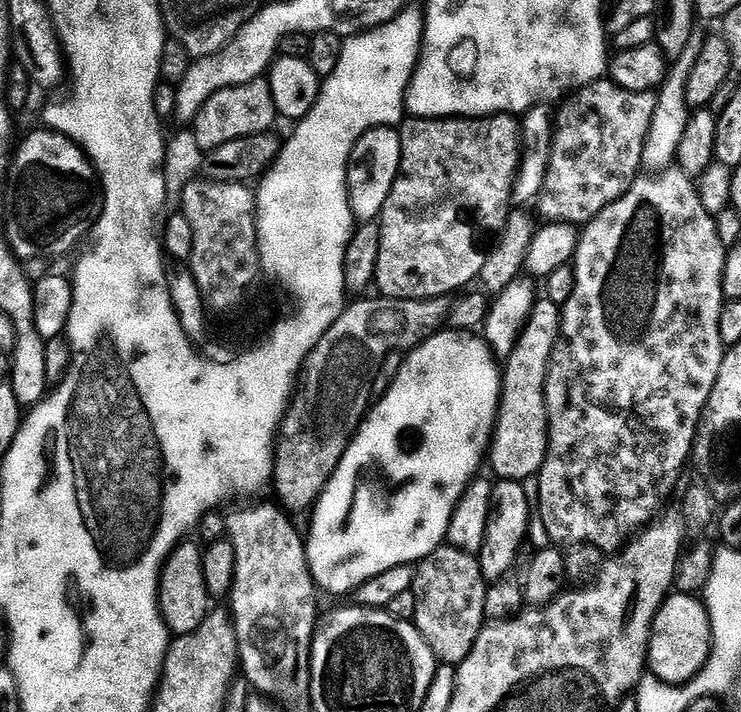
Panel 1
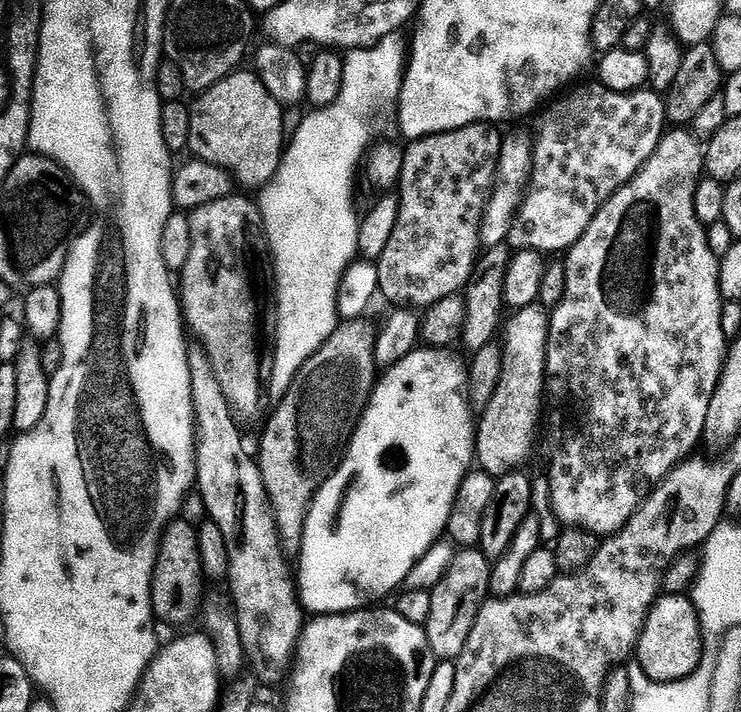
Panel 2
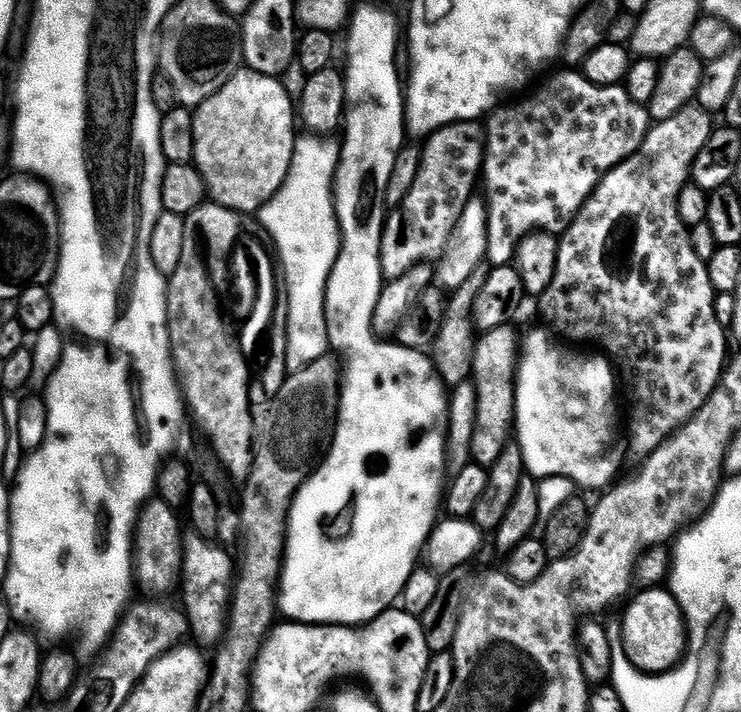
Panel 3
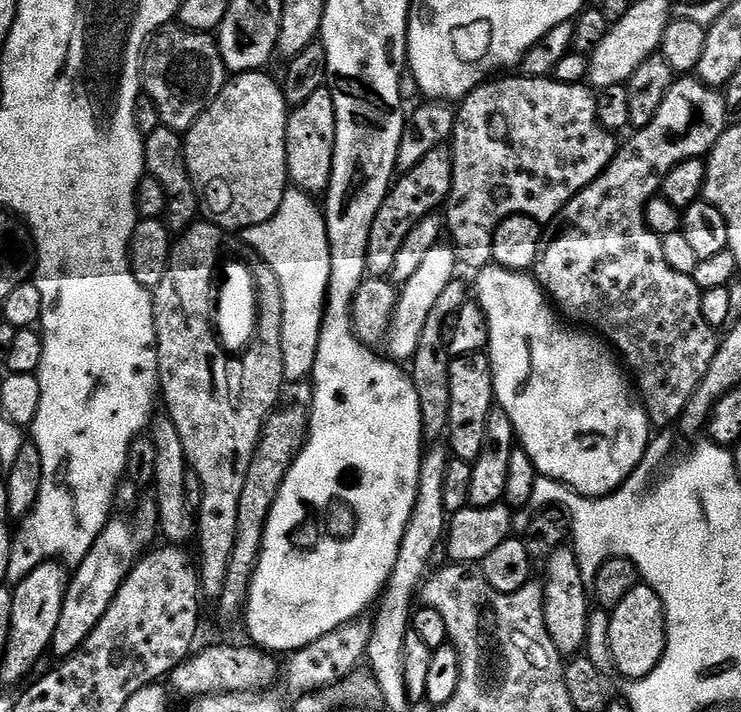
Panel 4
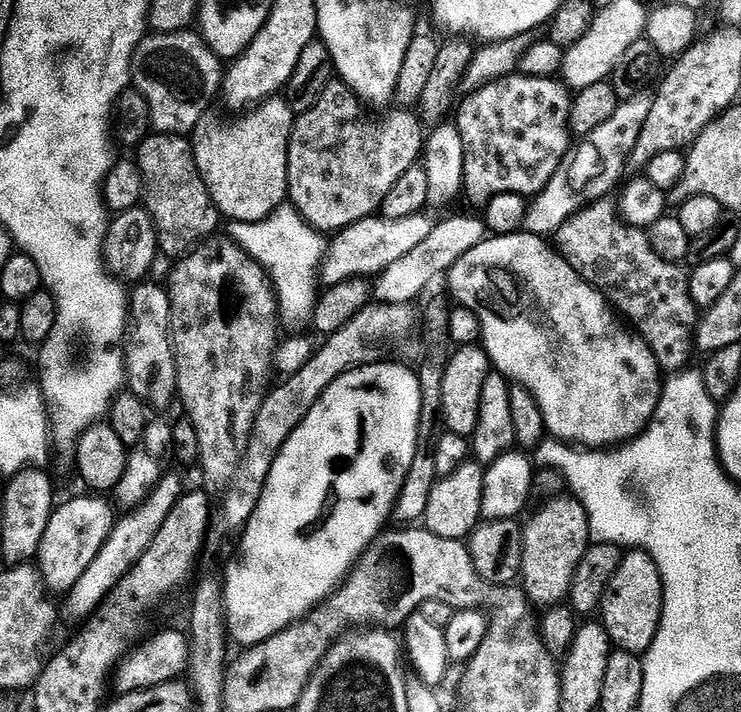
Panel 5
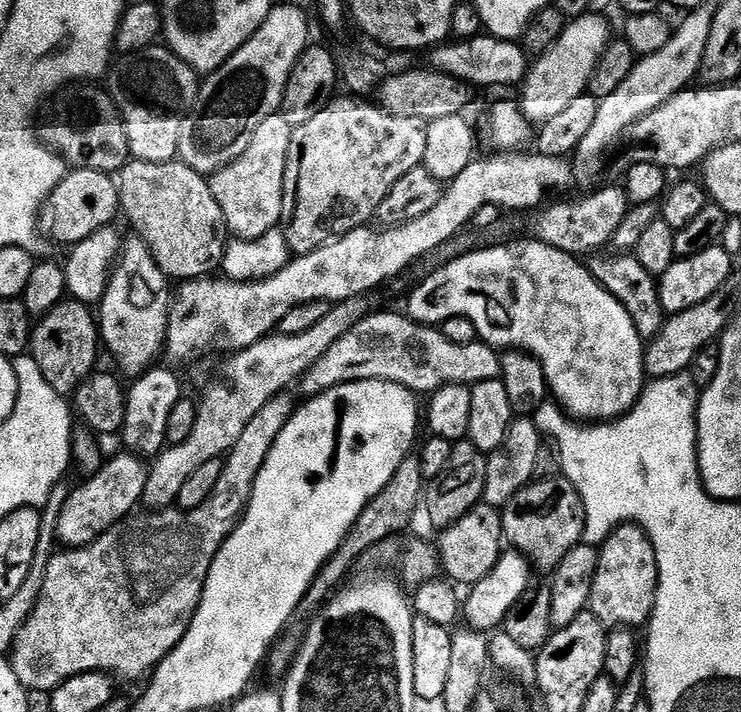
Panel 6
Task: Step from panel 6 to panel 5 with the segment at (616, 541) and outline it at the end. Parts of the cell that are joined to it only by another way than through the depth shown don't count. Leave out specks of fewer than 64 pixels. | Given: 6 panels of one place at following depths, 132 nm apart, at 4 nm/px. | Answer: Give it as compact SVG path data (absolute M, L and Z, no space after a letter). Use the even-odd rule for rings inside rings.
M639 550L629 551L618 566L618 574L610 578L610 586L606 586L606 594L598 609L604 629L608 631L608 636L619 651L640 658L650 650L660 629L663 613L664 583L658 566L648 557L648 553Z

